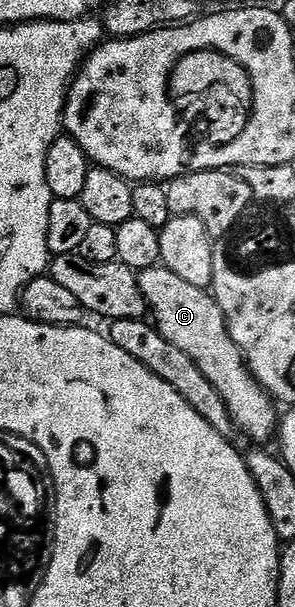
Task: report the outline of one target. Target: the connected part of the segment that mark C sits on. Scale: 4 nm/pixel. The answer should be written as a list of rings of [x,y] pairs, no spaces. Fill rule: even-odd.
[[[162,266],[147,268],[138,273],[141,294],[147,303],[147,311],[159,333],[177,350],[185,350],[197,370],[213,382],[217,394],[225,402],[236,429],[244,432],[251,440],[267,440],[276,435],[276,401],[267,395],[263,385],[255,380],[255,375],[247,368],[241,350],[227,333],[227,323],[221,306],[214,295],[206,288],[192,286],[191,283],[177,278],[173,270]]]

